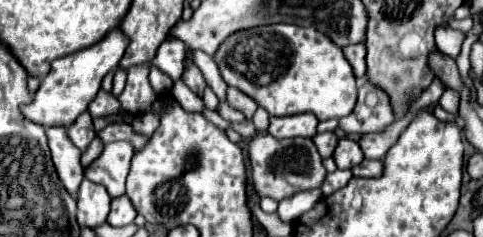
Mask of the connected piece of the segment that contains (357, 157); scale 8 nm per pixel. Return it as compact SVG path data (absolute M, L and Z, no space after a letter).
M339 139L337 149L333 153L333 159L339 169L351 169L363 161L363 153L361 153L361 147L357 145L357 141Z

